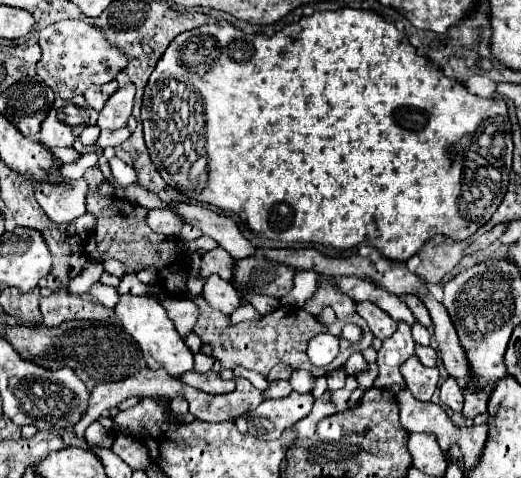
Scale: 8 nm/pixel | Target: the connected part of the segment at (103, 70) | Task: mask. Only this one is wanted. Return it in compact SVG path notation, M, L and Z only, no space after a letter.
M81 19L57 21L41 29L39 47L43 49L43 57L37 63L37 75L61 99L81 95L93 83L103 85L113 81L115 75L127 65L125 53L121 53L115 45L109 45L109 41L105 41L105 35L101 35L99 29L93 29L93 25L87 25Z

